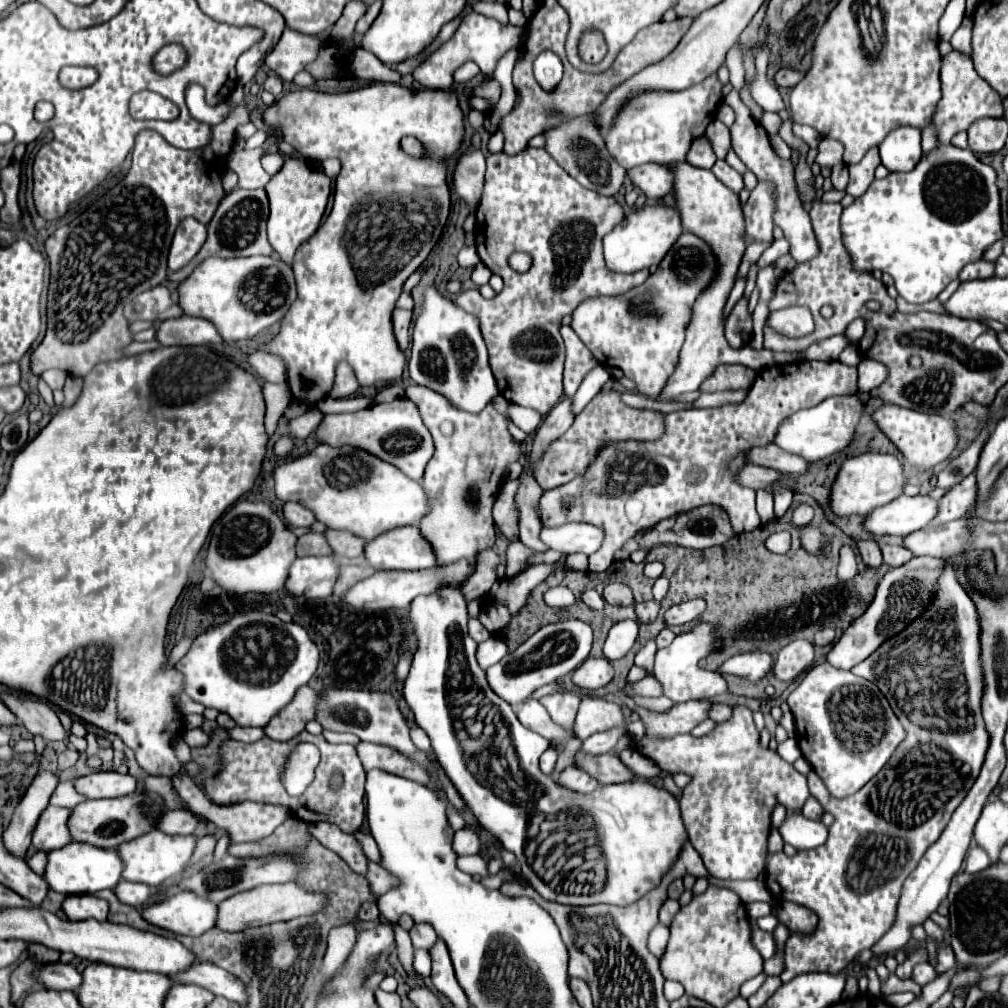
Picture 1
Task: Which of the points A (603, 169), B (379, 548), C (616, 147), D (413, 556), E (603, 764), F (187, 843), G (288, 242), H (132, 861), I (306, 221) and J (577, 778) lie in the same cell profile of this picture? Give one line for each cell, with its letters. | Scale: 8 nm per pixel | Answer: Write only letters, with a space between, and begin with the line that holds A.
A
B D
C
E
F H
G I
J

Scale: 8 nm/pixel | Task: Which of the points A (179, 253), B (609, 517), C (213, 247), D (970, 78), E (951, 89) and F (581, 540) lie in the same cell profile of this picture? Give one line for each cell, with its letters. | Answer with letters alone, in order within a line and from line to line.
A
B
C
D E
F

